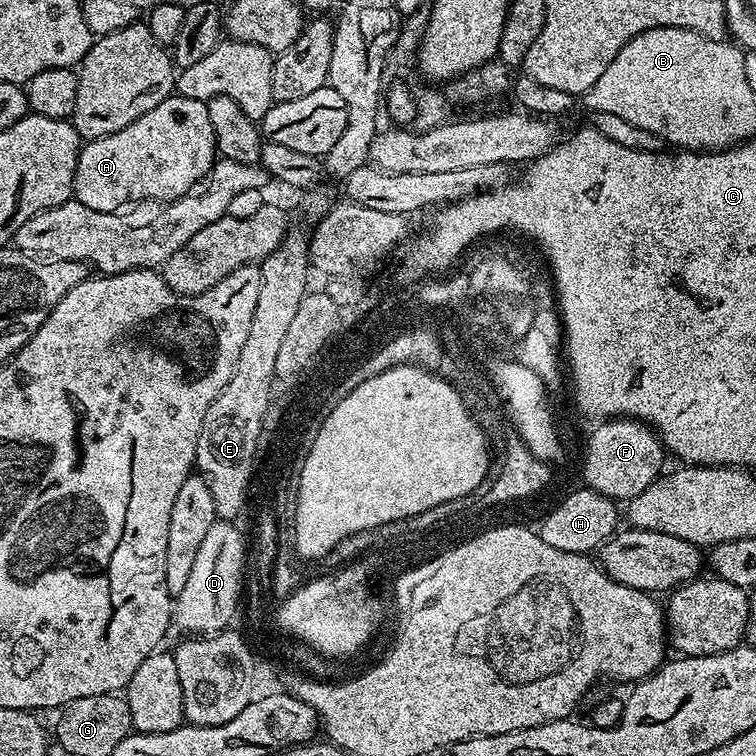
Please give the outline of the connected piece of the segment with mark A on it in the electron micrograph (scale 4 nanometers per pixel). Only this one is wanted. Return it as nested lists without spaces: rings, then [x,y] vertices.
[[[173,94],[129,126],[81,147],[73,197],[99,213],[119,211],[137,200],[176,200],[207,177],[217,156],[207,103]]]

